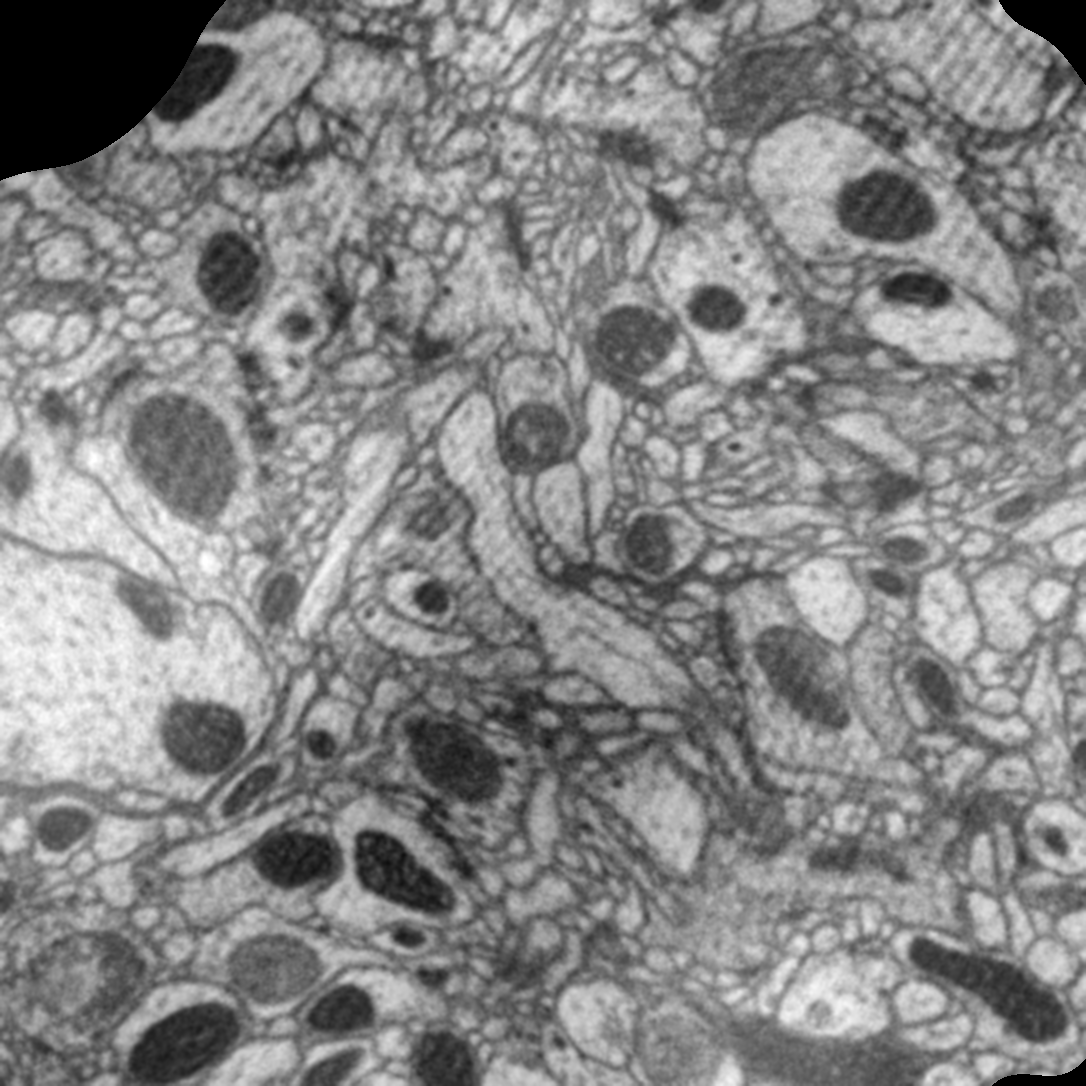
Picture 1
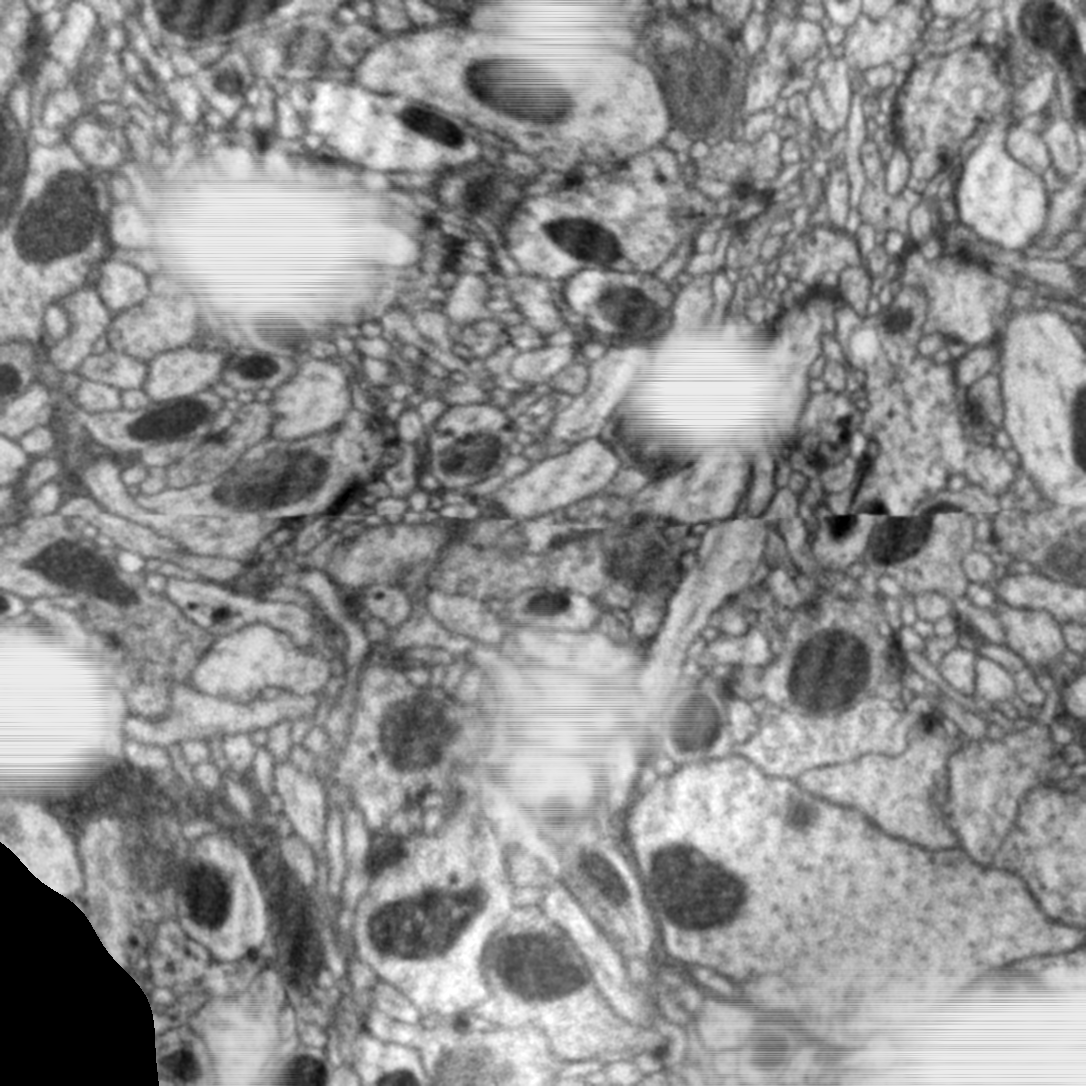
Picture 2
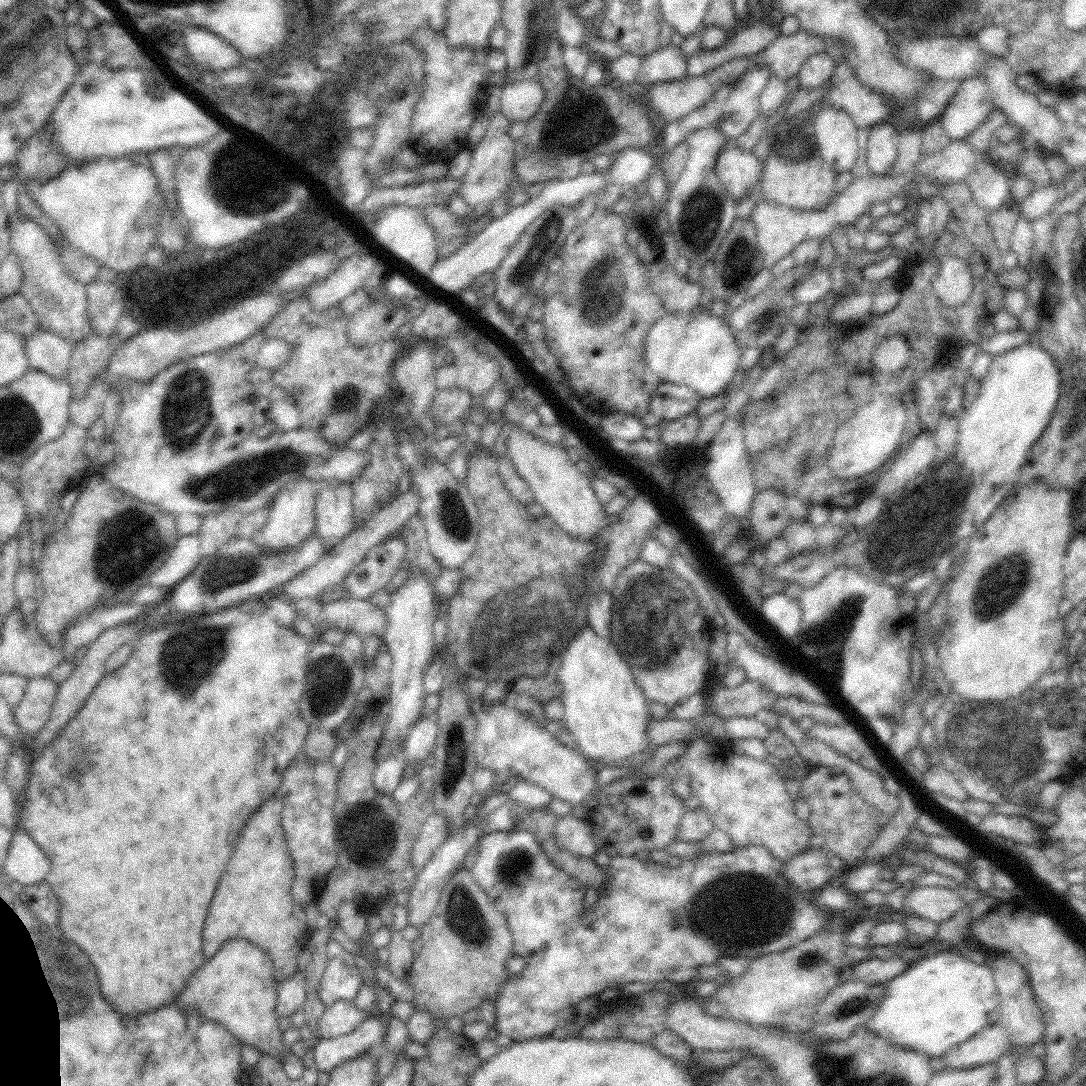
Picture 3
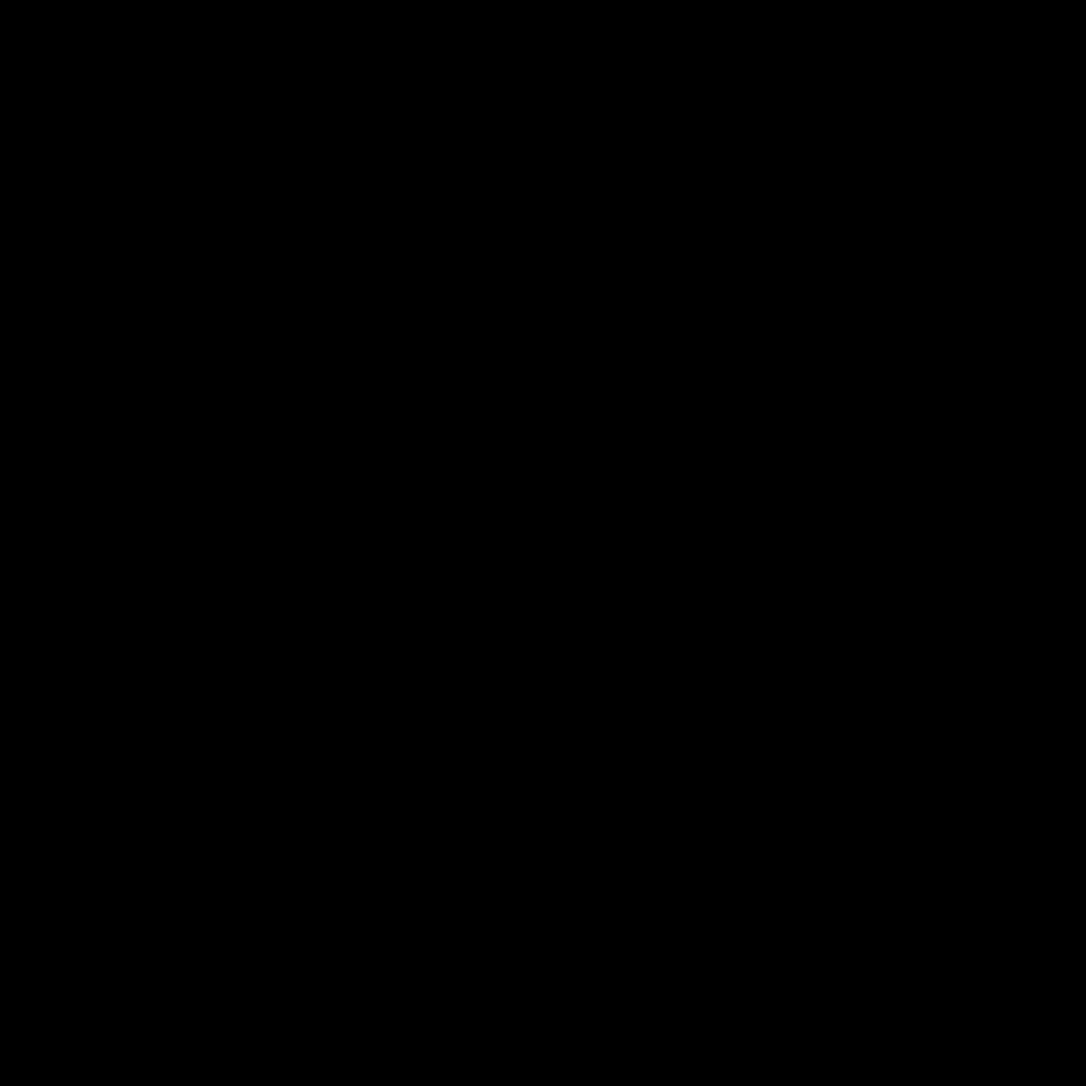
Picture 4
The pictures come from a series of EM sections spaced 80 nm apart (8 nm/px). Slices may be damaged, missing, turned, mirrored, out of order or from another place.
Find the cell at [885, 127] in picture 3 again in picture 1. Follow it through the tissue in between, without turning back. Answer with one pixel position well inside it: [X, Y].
[1074, 548]

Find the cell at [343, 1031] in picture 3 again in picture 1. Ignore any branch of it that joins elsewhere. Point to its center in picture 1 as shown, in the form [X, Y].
[32, 329]

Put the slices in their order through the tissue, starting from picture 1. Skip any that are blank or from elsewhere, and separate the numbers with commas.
1, 2, 3

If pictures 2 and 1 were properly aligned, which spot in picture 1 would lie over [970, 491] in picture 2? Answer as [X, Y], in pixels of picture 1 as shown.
[227, 219]

